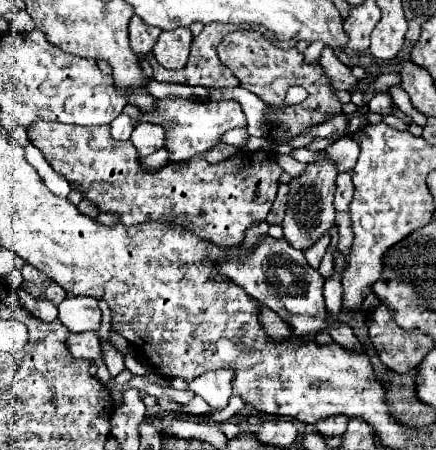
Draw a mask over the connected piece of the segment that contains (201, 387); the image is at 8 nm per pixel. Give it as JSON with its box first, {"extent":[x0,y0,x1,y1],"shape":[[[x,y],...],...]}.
{"extent":[189,370,231,410],"shape":[[[217,370],[217,372],[205,372],[197,380],[189,384],[189,390],[193,390],[197,396],[201,396],[213,410],[223,410],[229,404],[231,398],[231,370]]]}

